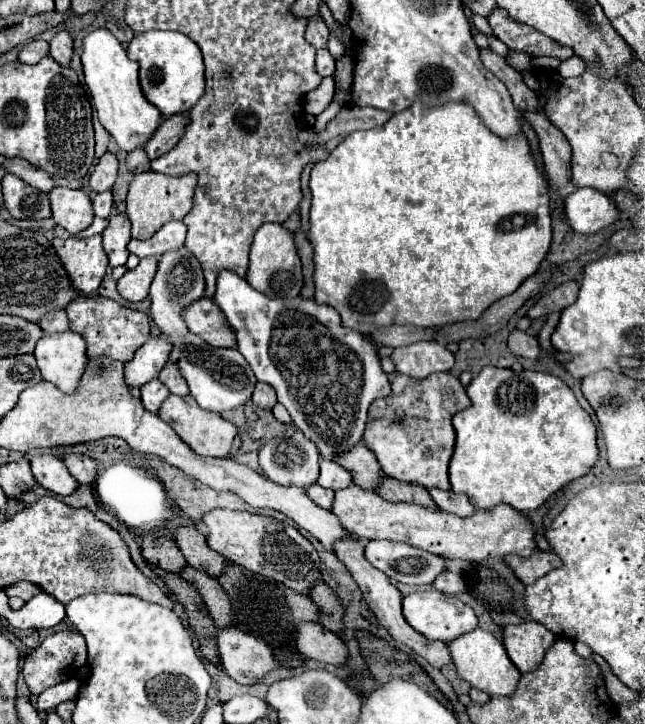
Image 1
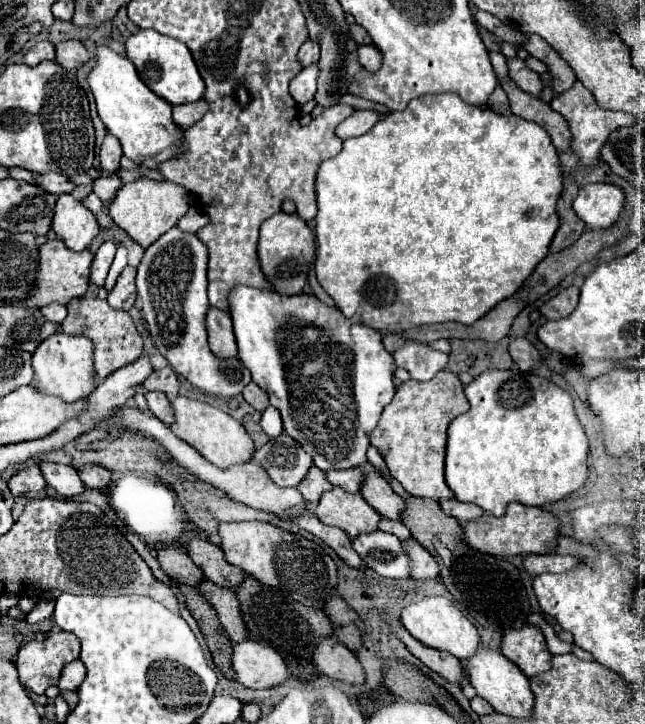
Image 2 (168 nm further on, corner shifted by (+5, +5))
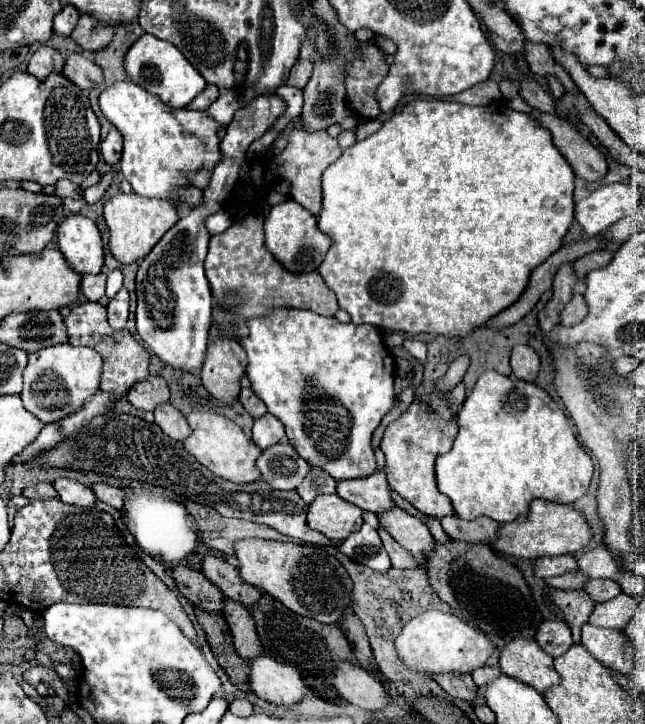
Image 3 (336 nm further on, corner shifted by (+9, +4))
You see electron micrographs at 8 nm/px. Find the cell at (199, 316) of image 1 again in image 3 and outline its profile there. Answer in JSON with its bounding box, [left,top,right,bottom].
[199,337,247,403]

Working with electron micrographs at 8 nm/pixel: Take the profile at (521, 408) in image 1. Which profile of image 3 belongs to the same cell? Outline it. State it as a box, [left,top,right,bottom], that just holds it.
[437,371,593,523]

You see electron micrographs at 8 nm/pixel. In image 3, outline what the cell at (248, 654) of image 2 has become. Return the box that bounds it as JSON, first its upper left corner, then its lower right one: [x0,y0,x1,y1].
[249,657,307,705]

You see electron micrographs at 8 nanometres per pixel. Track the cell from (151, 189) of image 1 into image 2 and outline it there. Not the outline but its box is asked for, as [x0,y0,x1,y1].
[109,178,191,248]

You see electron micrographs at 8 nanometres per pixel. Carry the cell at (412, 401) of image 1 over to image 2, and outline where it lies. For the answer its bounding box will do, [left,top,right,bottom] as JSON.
[369,370,469,498]

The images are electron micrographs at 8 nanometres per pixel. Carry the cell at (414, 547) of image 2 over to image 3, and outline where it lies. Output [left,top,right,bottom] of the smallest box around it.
[377,525,417,569]

